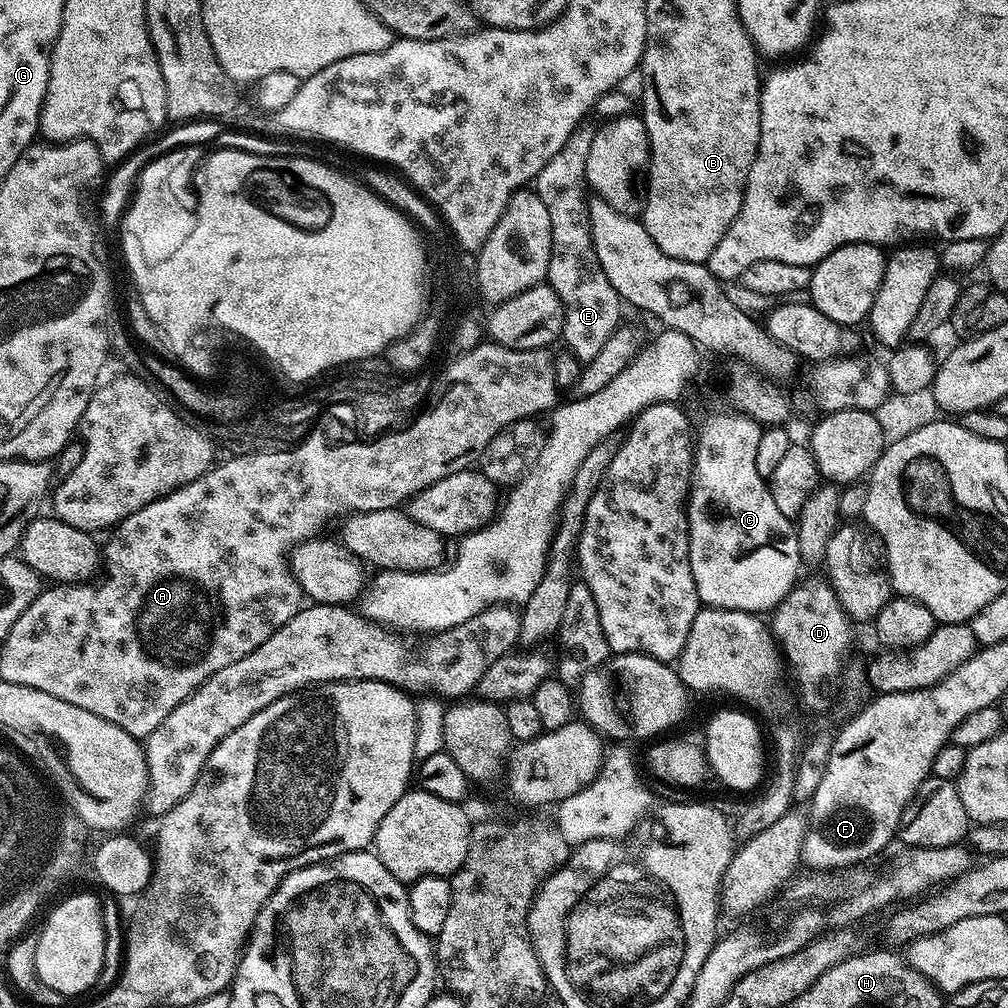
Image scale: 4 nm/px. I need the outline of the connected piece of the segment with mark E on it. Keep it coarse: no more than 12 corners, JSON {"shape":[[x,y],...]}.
{"shape":[[585,122],[542,166],[546,283],[562,340],[590,361],[621,327],[622,299],[592,244]]}

